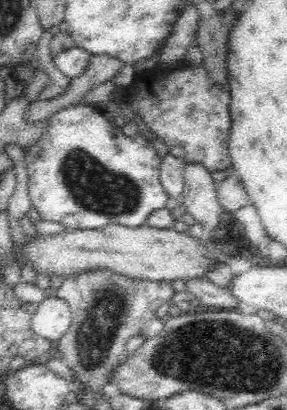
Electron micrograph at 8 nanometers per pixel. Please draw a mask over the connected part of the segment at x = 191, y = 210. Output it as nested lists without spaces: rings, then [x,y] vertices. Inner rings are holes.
[[[184,162],[182,170],[186,212],[208,230],[218,229],[223,210],[217,199],[216,183],[212,180],[211,172],[198,162]]]

